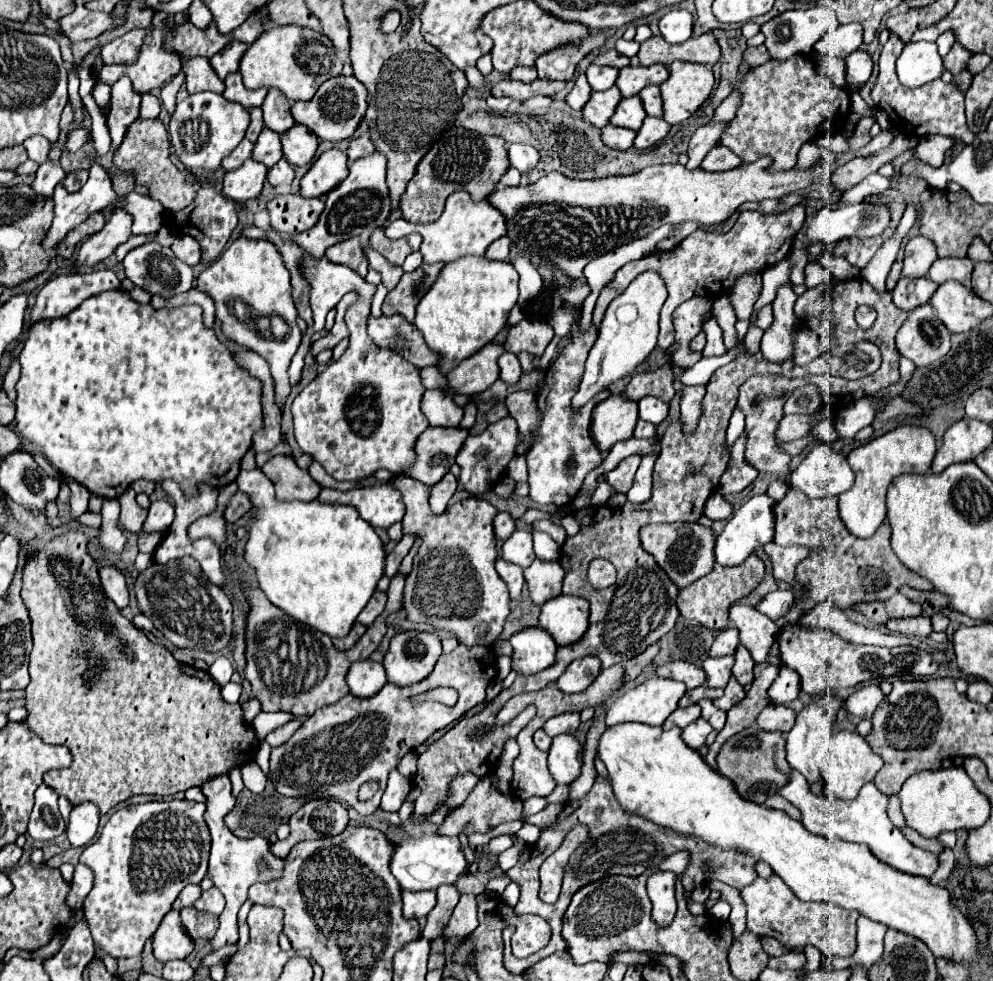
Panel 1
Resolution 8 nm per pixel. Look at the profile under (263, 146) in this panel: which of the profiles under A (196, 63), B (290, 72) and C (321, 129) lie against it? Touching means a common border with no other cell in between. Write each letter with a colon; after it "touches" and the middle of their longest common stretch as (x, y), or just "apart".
A: apart
B: apart
C: apart

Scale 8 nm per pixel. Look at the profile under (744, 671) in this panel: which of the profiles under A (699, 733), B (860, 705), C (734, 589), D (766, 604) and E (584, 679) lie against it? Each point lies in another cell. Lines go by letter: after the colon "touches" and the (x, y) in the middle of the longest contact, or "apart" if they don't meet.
A: apart
B: apart
C: apart
D: apart
E: apart

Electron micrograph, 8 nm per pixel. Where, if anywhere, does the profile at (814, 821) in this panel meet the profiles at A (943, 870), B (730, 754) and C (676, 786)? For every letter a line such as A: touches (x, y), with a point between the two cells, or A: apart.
A: touches (936, 868)
B: touches (785, 783)
C: touches (864, 845)

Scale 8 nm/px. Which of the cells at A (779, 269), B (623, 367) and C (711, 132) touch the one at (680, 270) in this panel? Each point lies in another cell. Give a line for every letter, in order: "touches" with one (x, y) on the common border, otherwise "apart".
A: touches (774, 264)
B: touches (665, 299)
C: apart

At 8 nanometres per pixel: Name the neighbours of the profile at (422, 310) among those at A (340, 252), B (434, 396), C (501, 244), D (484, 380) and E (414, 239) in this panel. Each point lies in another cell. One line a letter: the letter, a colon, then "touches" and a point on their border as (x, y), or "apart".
A: apart
B: apart
C: touches (494, 260)
D: touches (468, 356)
E: apart

